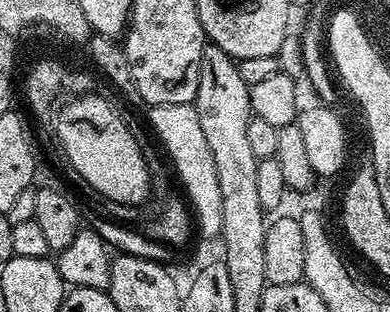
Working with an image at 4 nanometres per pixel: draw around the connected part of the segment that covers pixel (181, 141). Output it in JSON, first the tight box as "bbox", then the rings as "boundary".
{"bbox":[150,104,221,236],"boundary":[[[157,104],[150,109],[151,128],[159,135],[162,151],[171,155],[179,180],[183,183],[186,199],[193,209],[197,228],[207,236],[219,236],[221,230],[221,186],[217,186],[217,166],[213,166],[213,154],[205,134],[201,134],[201,122],[197,122],[194,104]]]}

